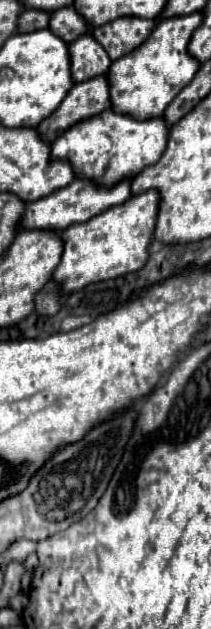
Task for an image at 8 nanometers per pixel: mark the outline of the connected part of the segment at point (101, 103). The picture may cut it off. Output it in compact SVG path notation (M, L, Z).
M101 74L91 80L77 82L69 90L67 98L59 104L57 112L45 118L41 126L37 126L37 130L39 134L43 134L43 138L51 138L53 142L55 138L59 138L59 134L63 134L75 122L101 114L107 108L111 108L109 80L105 74Z

